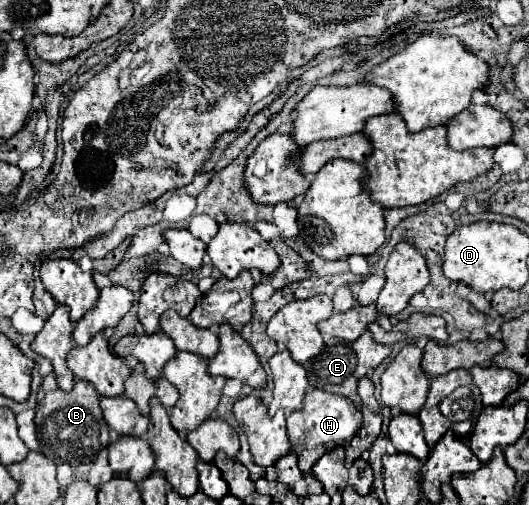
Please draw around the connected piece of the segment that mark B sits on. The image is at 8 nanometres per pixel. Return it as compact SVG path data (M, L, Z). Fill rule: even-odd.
M55 374L45 376L43 386L45 398L37 406L37 432L39 432L39 452L43 452L55 464L79 466L93 462L97 454L109 446L109 426L99 408L99 396L93 384L81 380L73 386L71 392L65 392L57 386Z

